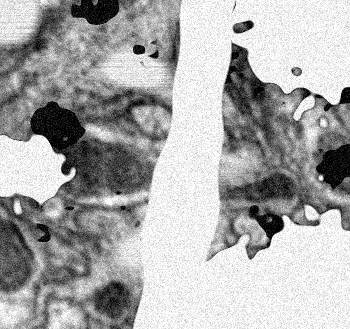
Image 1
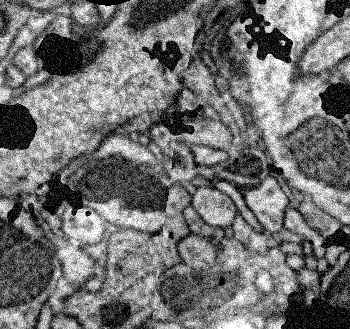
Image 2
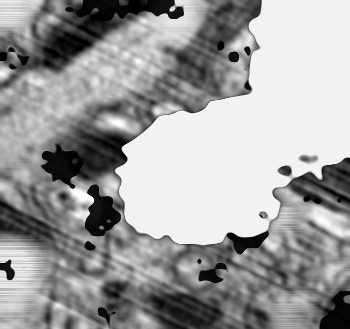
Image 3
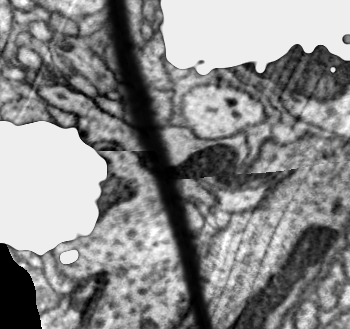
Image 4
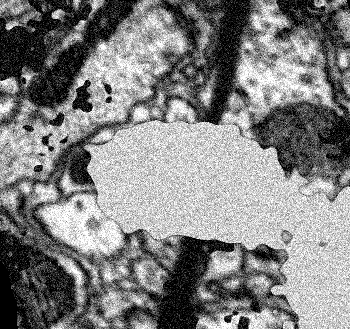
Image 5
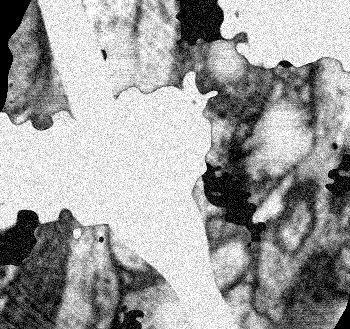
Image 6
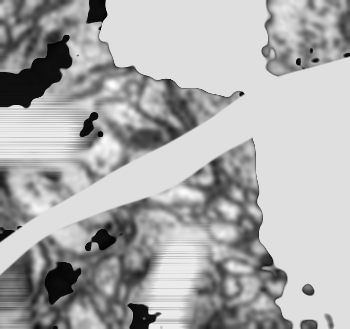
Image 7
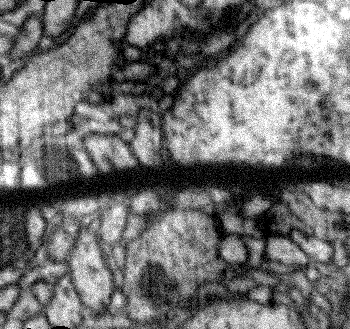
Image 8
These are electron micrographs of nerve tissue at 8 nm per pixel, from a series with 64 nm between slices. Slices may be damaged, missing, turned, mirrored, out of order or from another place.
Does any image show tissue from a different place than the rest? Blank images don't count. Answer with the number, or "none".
6

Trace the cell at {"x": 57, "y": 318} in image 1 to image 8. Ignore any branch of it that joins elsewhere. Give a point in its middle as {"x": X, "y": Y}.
{"x": 65, "y": 310}

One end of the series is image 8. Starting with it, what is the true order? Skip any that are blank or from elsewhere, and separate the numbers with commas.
8, 7, 5, 4, 3, 2, 1

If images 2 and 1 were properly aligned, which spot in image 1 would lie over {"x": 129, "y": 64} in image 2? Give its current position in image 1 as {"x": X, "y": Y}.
{"x": 100, "y": 44}

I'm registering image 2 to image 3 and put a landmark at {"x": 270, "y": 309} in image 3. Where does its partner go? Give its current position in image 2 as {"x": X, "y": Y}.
{"x": 271, "y": 289}

